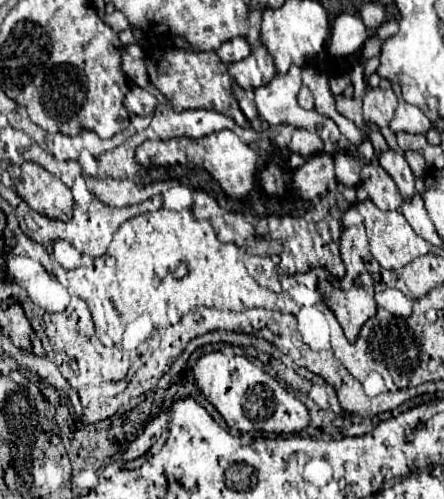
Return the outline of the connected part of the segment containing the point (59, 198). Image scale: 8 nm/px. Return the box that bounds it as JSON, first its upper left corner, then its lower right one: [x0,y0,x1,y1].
[17,162,73,220]

